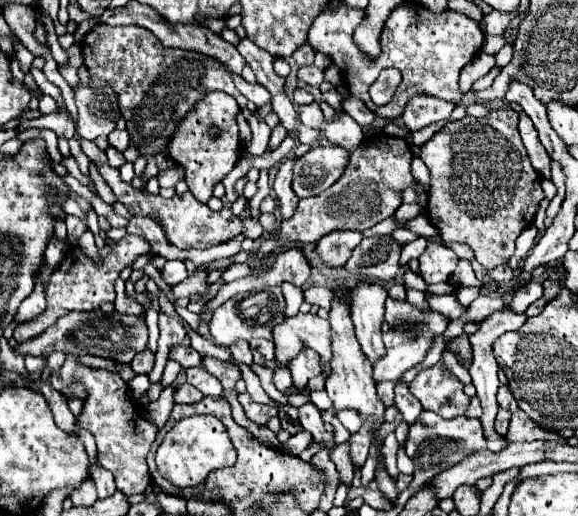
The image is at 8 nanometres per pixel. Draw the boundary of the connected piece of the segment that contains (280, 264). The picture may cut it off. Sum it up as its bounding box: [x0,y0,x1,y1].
[200,246,312,322]

